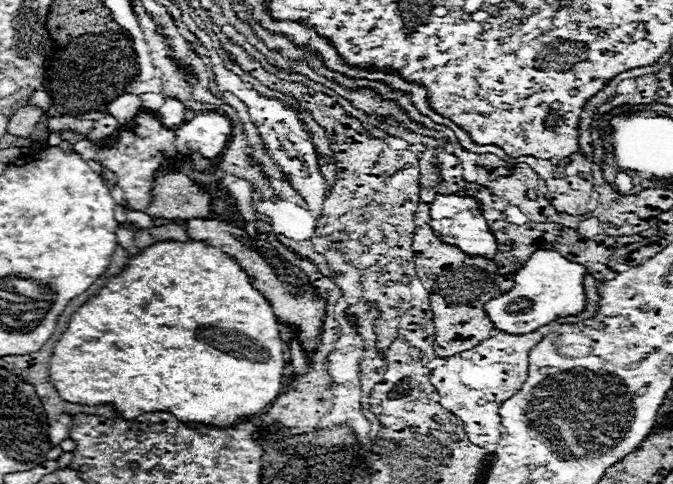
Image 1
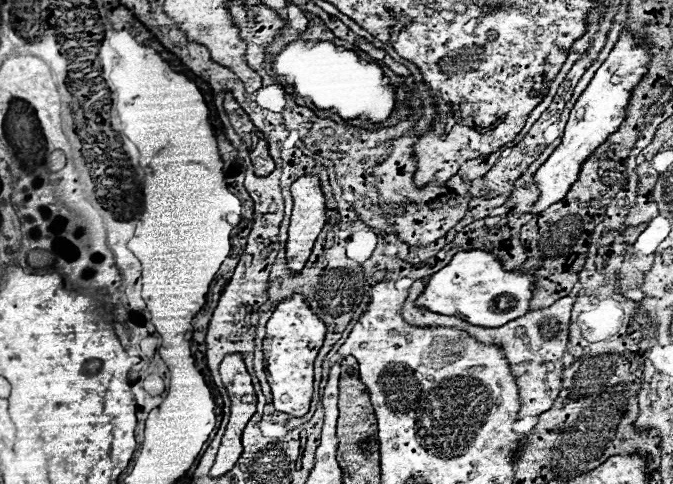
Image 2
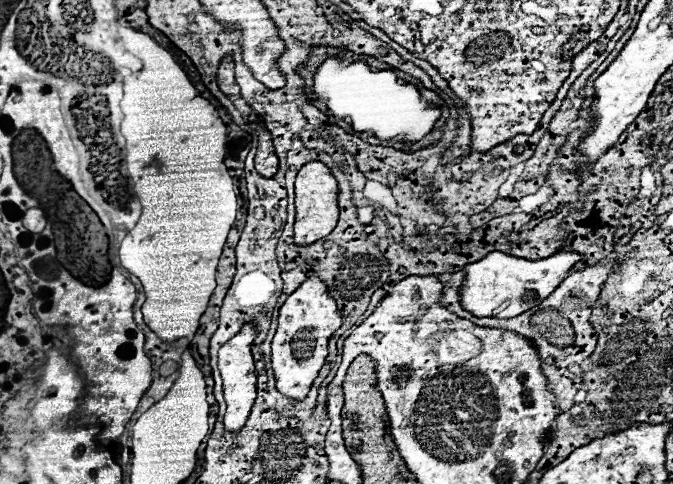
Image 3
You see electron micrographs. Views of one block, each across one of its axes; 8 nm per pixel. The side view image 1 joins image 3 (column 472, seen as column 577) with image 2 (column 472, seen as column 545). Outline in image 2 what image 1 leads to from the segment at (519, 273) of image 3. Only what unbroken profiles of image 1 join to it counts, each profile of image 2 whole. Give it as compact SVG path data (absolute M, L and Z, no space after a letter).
M468 250L454 254L442 270L430 276L424 292L416 300L416 306L436 314L464 318L474 326L504 326L504 322L528 312L528 296L532 296L532 288L534 282L530 274L508 272L494 254Z

